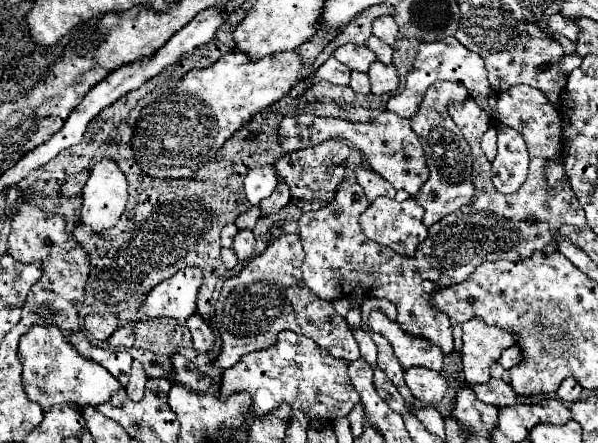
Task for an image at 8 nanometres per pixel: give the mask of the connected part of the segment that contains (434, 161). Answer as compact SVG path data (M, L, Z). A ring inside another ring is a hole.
M438 81L426 91L424 101L420 103L416 115L410 117L412 131L416 131L420 135L420 141L422 141L424 153L426 153L426 165L430 169L428 181L422 185L422 189L414 197L418 201L418 205L424 209L422 223L426 227L432 227L442 217L446 217L446 215L458 211L462 205L470 203L470 199L474 195L470 147L468 147L464 135L458 131L456 123L450 121L450 117L446 115L446 103L466 101L466 99L468 99L468 91L462 85L450 83L450 81Z

